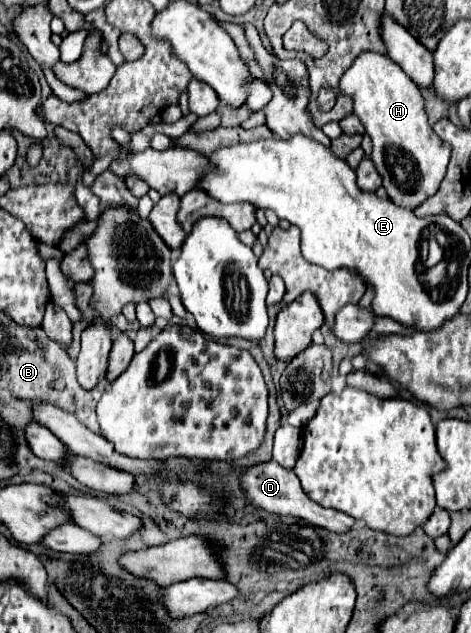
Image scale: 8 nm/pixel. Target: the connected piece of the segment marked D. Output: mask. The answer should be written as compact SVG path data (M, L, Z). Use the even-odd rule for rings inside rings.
M267 461L267 463L259 463L259 465L243 469L239 473L239 483L241 483L241 489L247 495L247 499L255 507L265 509L269 513L293 515L293 517L305 519L311 525L325 527L325 529L335 531L335 533L345 533L345 531L349 531L353 527L353 519L349 515L345 515L341 511L335 511L331 507L323 507L323 505L315 503L313 499L309 499L305 495L305 491L301 489L301 481L297 479L297 475L291 469L285 469L279 463L275 463L275 461Z

